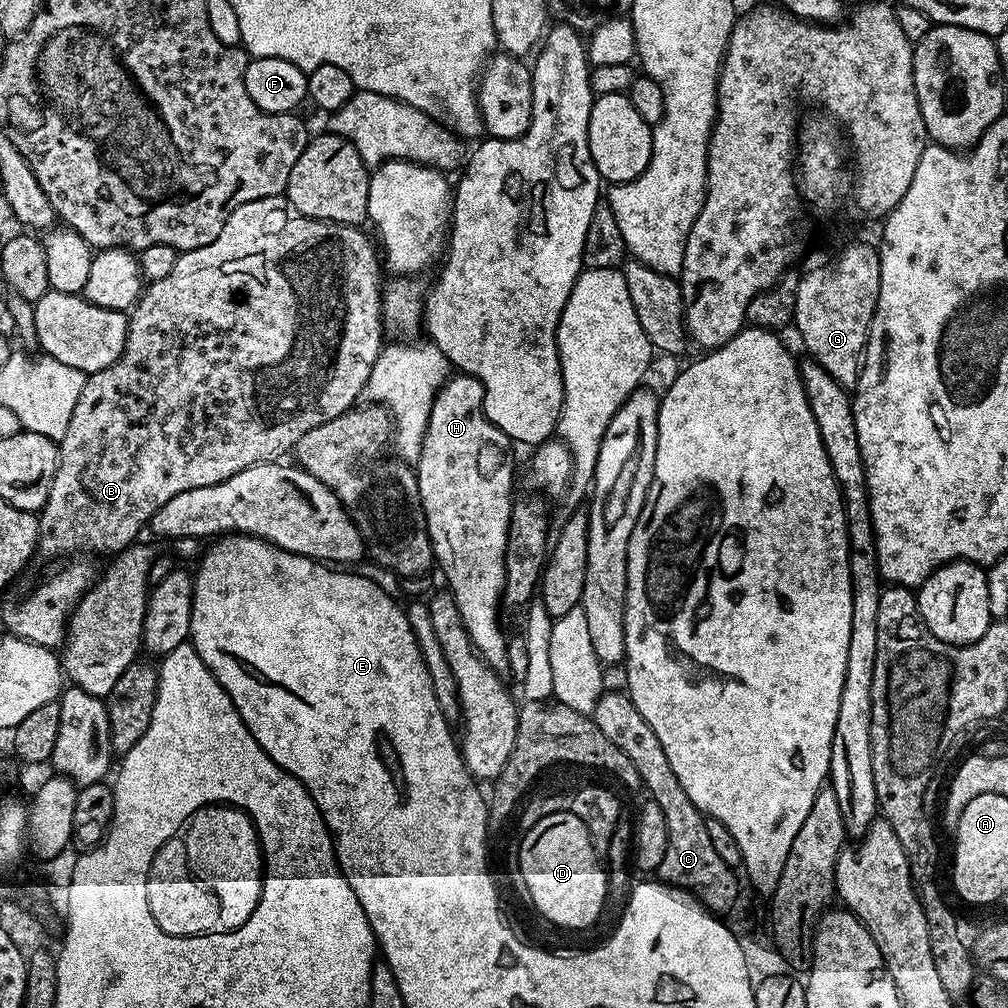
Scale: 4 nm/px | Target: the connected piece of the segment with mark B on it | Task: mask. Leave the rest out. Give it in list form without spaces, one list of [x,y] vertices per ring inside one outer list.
[[[284,194],[246,202],[238,206],[230,218],[226,218],[226,226],[222,226],[222,234],[218,234],[214,242],[189,252],[180,252],[174,262],[174,270],[170,270],[166,278],[151,281],[143,289],[128,316],[123,354],[106,366],[106,370],[98,370],[87,377],[82,394],[74,402],[66,436],[58,443],[60,461],[54,474],[54,486],[50,486],[50,498],[46,498],[46,506],[38,514],[38,552],[41,557],[72,558],[77,554],[92,554],[88,552],[123,552],[139,537],[136,535],[146,528],[154,513],[174,498],[174,494],[186,494],[186,490],[198,490],[198,486],[214,486],[250,466],[287,457],[284,455],[295,449],[302,434],[314,430],[314,426],[322,426],[322,422],[338,418],[359,401],[356,399],[361,399],[370,370],[374,370],[374,362],[379,358],[386,340],[380,280],[382,260],[364,230],[355,224],[335,224],[303,216],[294,210]]]

